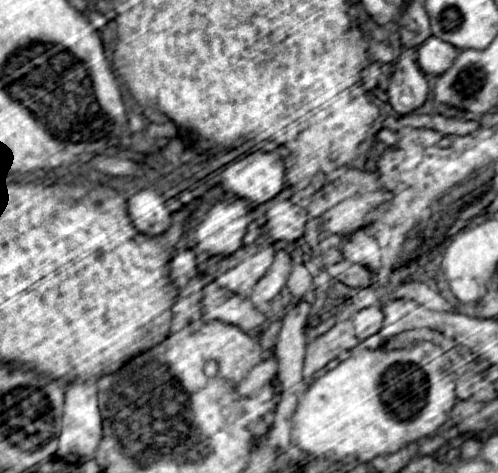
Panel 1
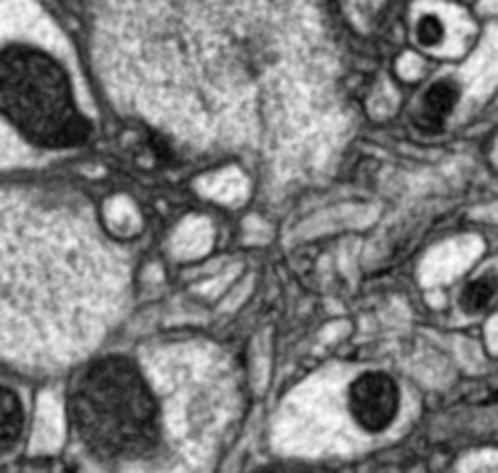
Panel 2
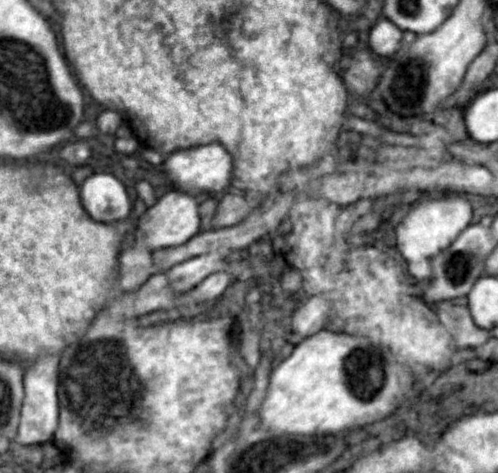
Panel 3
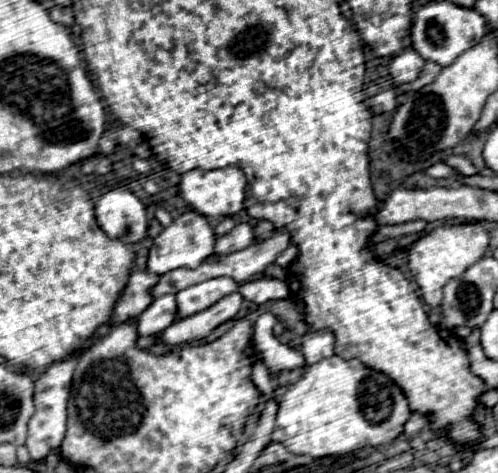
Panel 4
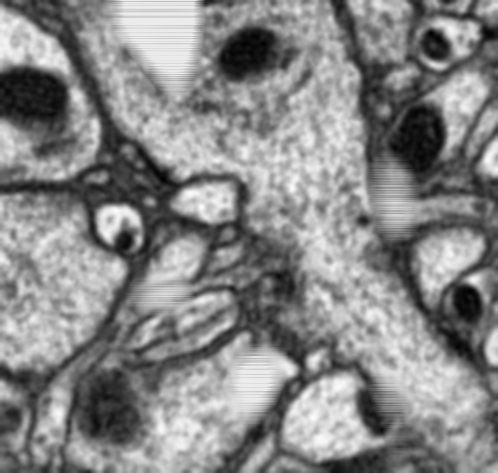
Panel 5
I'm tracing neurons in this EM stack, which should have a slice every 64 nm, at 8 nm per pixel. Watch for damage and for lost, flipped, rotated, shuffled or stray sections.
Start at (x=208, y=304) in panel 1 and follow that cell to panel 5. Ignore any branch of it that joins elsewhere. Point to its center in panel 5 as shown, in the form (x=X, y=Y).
(x=155, y=326)

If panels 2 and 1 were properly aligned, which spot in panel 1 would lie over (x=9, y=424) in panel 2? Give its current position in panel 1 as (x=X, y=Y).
(x=41, y=421)

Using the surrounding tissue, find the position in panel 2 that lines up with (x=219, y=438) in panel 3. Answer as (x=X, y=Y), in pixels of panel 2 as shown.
(x=227, y=459)

